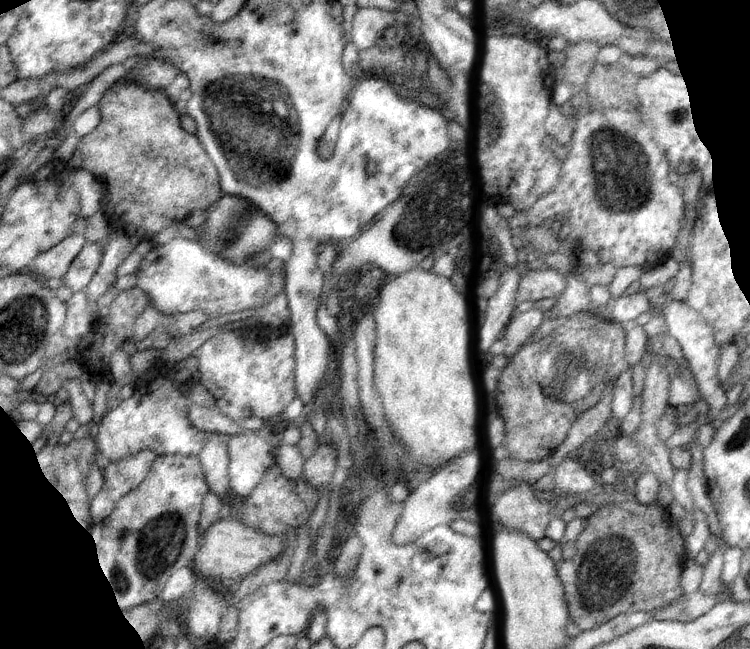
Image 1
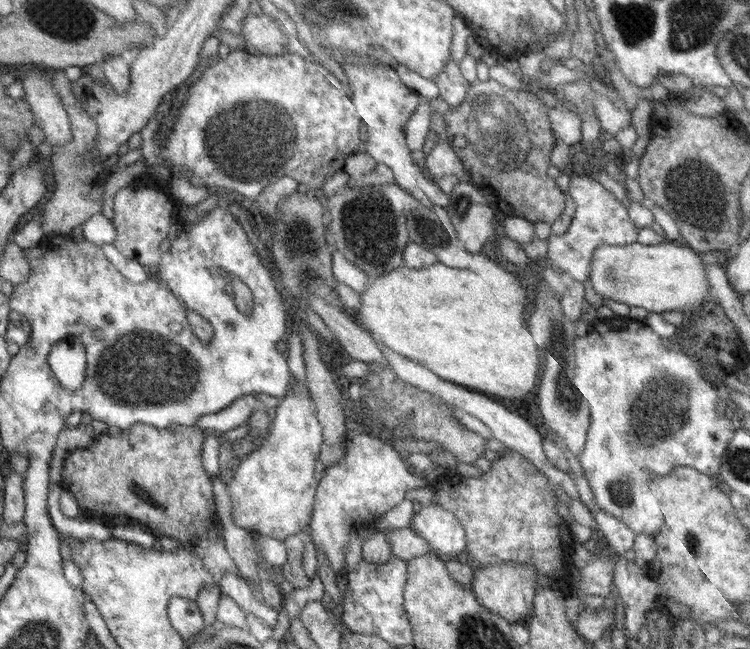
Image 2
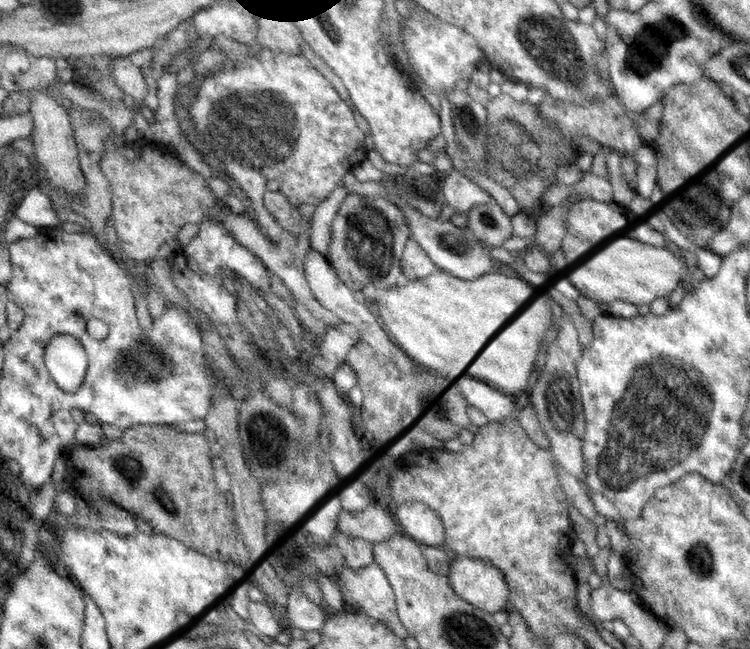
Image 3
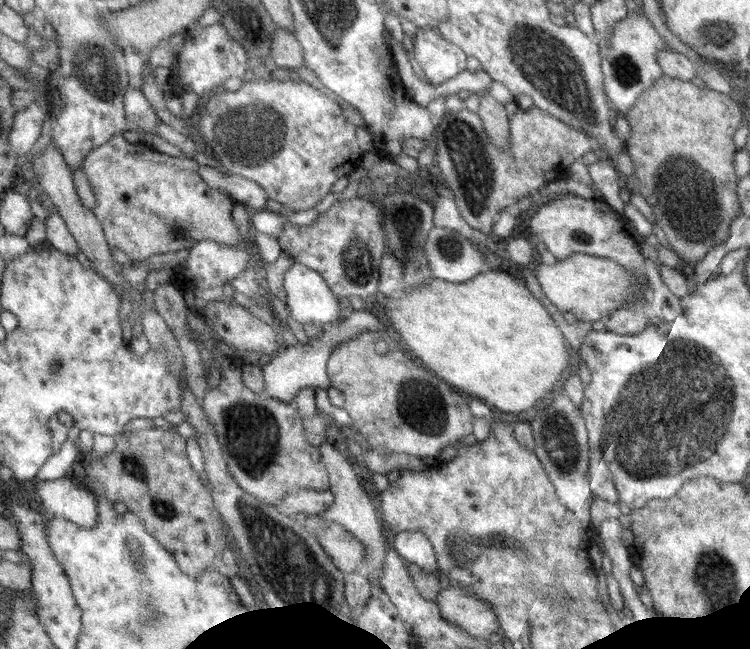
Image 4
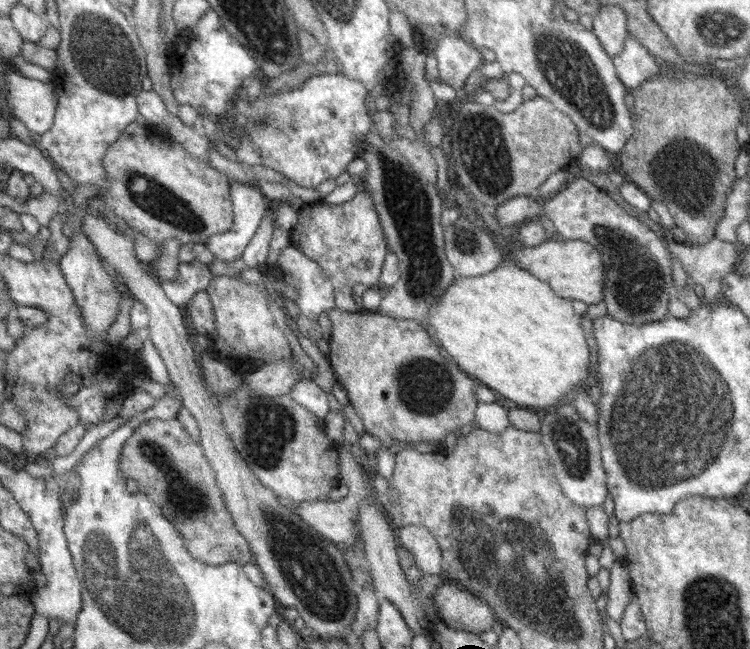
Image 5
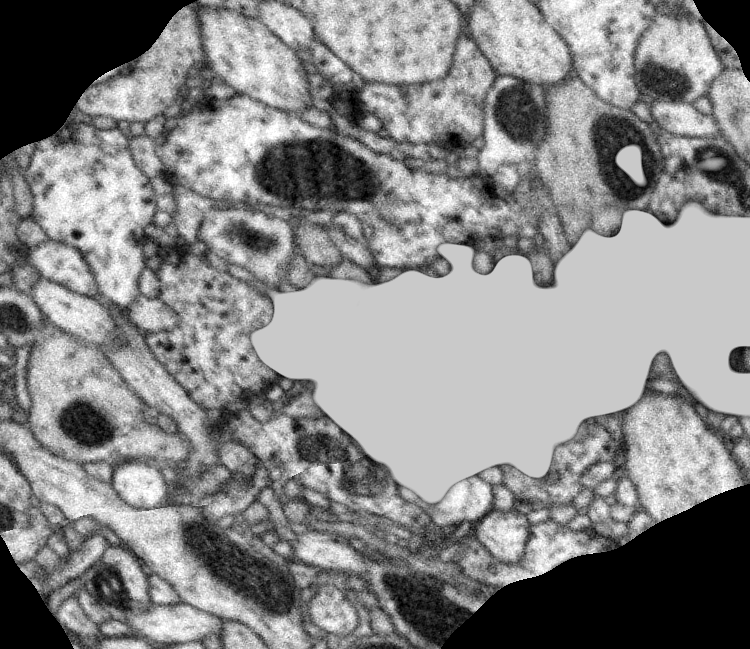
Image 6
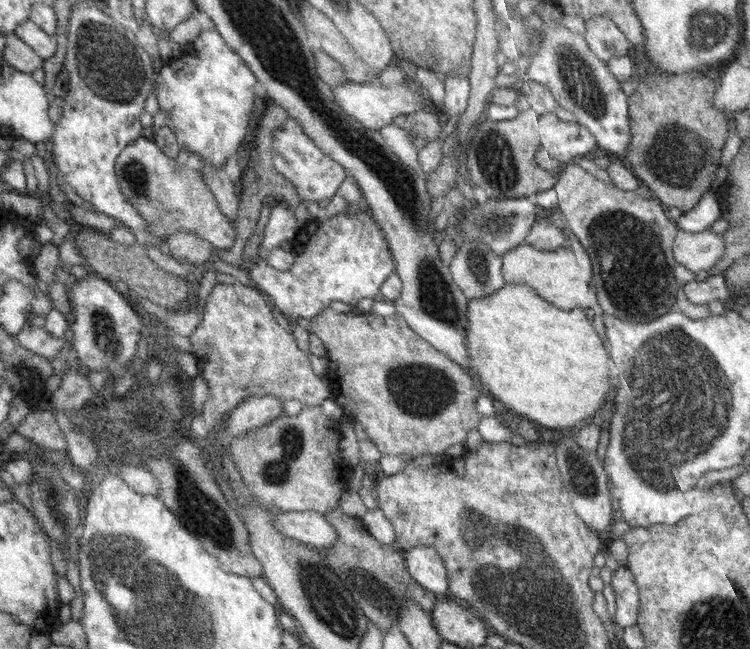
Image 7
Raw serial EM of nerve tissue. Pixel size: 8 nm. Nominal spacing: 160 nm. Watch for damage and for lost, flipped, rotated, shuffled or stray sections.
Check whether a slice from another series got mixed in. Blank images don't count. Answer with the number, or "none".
6

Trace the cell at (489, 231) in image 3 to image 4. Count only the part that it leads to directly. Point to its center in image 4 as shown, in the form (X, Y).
(486, 180)

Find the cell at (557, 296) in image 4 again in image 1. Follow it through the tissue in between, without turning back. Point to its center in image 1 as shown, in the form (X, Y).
(527, 601)

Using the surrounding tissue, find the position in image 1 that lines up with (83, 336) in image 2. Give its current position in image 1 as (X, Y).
(262, 55)

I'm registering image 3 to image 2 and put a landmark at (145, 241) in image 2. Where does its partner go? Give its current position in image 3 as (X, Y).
(141, 235)

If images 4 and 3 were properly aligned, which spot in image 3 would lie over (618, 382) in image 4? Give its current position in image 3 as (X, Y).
(619, 363)

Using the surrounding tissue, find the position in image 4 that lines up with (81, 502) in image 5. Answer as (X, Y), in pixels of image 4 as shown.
(74, 514)

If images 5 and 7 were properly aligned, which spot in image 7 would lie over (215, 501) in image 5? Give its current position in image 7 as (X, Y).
(219, 512)

